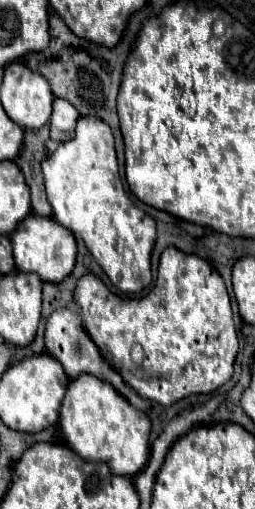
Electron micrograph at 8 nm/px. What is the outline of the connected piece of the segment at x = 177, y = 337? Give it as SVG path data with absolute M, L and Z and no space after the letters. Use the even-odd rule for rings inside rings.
M167 247L161 255L161 265L159 265L159 277L157 277L157 283L153 287L153 291L143 297L143 299L121 299L117 295L113 295L99 277L95 275L85 275L79 279L77 283L77 289L75 289L75 301L79 303L81 307L81 315L83 315L83 325L87 329L87 333L91 335L91 339L97 343L97 347L101 349L101 355L103 359L113 365L121 375L123 379L145 399L151 399L151 401L157 401L161 405L173 405L177 401L181 401L183 397L189 397L189 395L197 395L197 393L211 393L215 391L217 387L221 387L223 383L227 383L231 377L233 377L233 365L235 365L235 357L237 357L237 351L239 351L239 341L237 341L237 331L235 331L235 325L233 325L233 317L231 317L231 303L229 303L229 293L227 293L227 287L221 279L221 275L205 261L201 259L199 255L187 255L187 253L181 253L179 249L175 247ZM139 343L143 347L143 363L141 365L135 365L133 359L131 359L131 349L133 345Z

